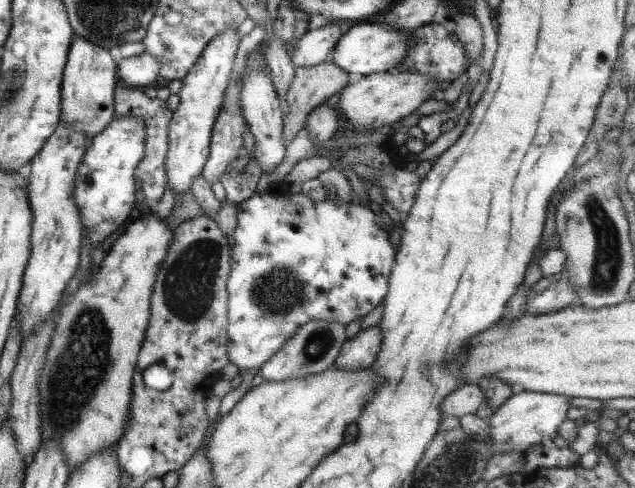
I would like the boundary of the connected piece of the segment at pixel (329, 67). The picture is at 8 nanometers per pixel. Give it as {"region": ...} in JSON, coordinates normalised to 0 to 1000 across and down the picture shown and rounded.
{"region":[[[507,125],[498,133],[488,133],[488,137],[466,137],[465,152],[454,176],[454,189],[450,189],[450,201],[441,209],[446,225],[446,258],[444,281],[450,293],[460,287],[466,273],[479,260],[479,248],[483,246],[483,236],[501,219],[504,211],[512,207],[532,191],[548,170],[548,150],[539,145],[526,133],[521,125]]]}

